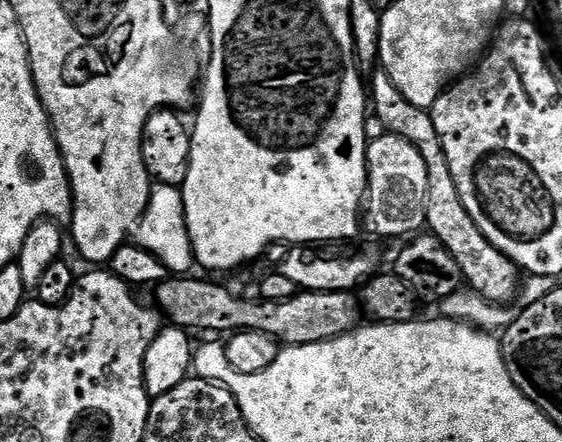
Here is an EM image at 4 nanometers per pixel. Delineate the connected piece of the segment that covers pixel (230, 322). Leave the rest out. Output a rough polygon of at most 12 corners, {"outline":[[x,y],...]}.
{"outline":[[191,274],[162,280],[176,328],[260,332],[294,346],[360,323],[351,292],[299,290],[246,300]]}

